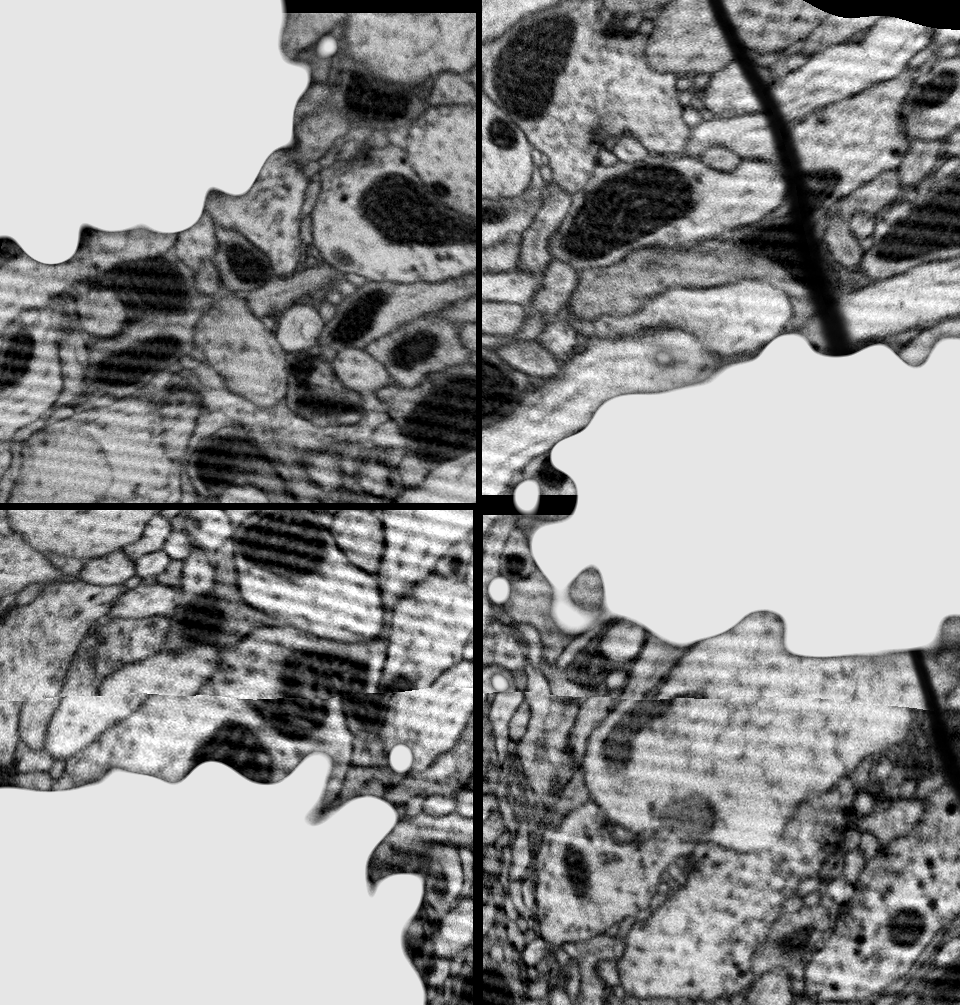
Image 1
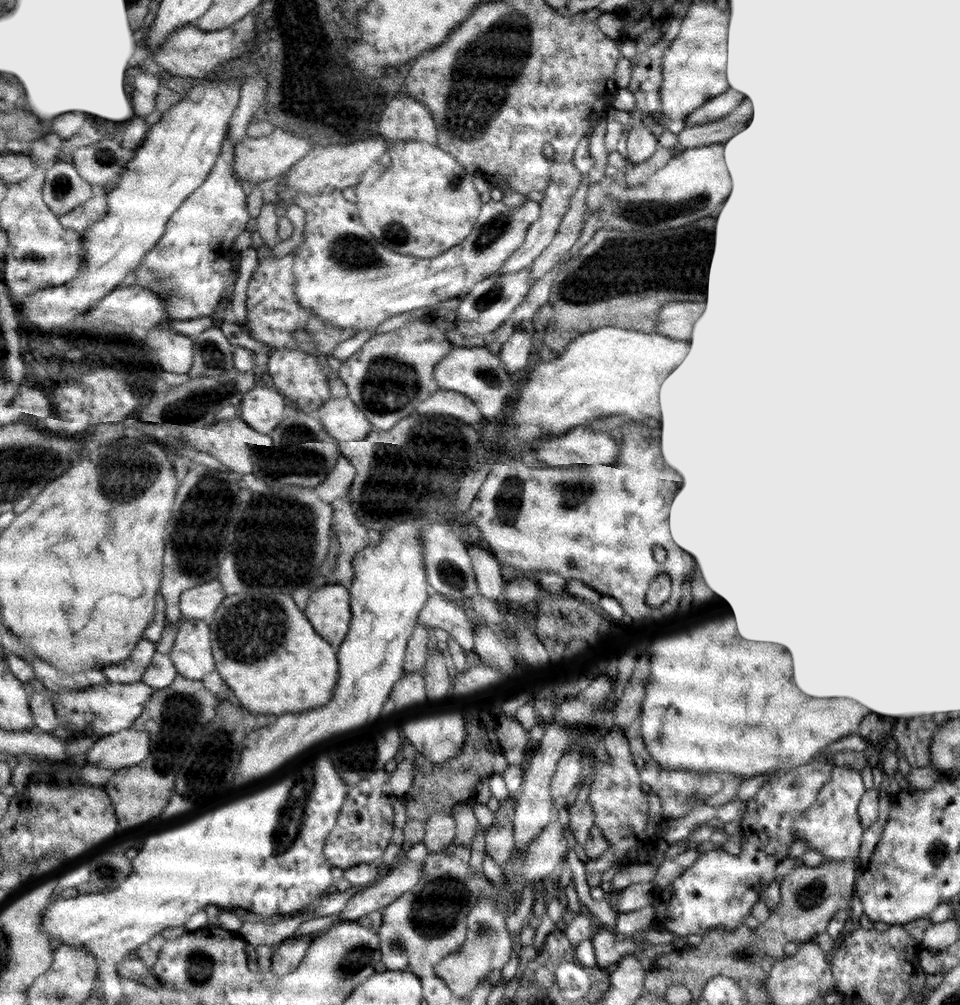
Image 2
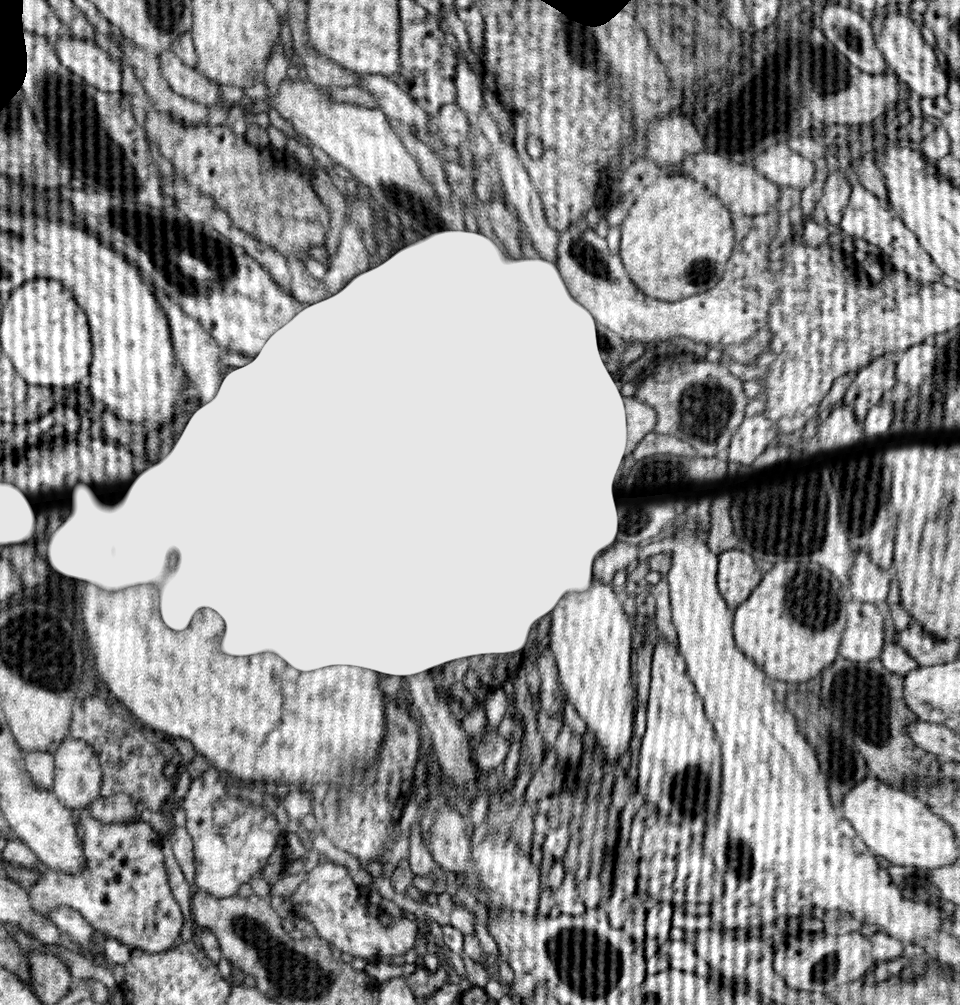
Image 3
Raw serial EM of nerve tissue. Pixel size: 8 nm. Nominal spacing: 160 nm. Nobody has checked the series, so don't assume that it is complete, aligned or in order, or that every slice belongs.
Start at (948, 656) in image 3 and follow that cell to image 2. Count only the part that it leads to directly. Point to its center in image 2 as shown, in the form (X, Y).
(132, 670)

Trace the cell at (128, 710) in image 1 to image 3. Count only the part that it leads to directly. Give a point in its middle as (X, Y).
(894, 825)

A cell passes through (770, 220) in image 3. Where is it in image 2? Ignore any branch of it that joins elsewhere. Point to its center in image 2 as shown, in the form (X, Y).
(341, 275)

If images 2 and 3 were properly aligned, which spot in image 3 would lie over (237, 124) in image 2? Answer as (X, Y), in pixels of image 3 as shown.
(851, 153)

